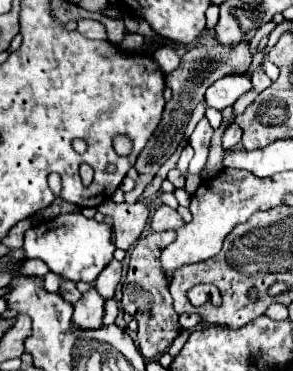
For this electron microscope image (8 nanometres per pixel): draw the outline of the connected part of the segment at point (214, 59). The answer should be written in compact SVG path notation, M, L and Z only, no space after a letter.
M204 28L204 32L198 36L196 44L190 46L184 54L182 54L182 62L180 66L170 72L166 76L166 84L172 88L172 98L166 102L166 108L164 108L164 114L162 114L162 120L156 128L156 132L152 134L152 140L148 140L148 144L144 146L144 150L140 152L134 168L138 170L138 180L136 180L136 186L132 192L126 194L126 200L128 202L136 202L138 196L144 192L144 188L152 182L154 174L158 172L158 168L174 154L174 150L180 146L180 142L184 140L184 130L186 130L186 124L194 112L194 108L198 106L198 102L202 102L204 98L204 92L206 88L226 76L226 74L244 74L248 72L250 68L250 62L252 62L252 54L250 54L250 42L238 42L234 46L226 46L226 44L220 44L216 40L216 30L214 28Z

